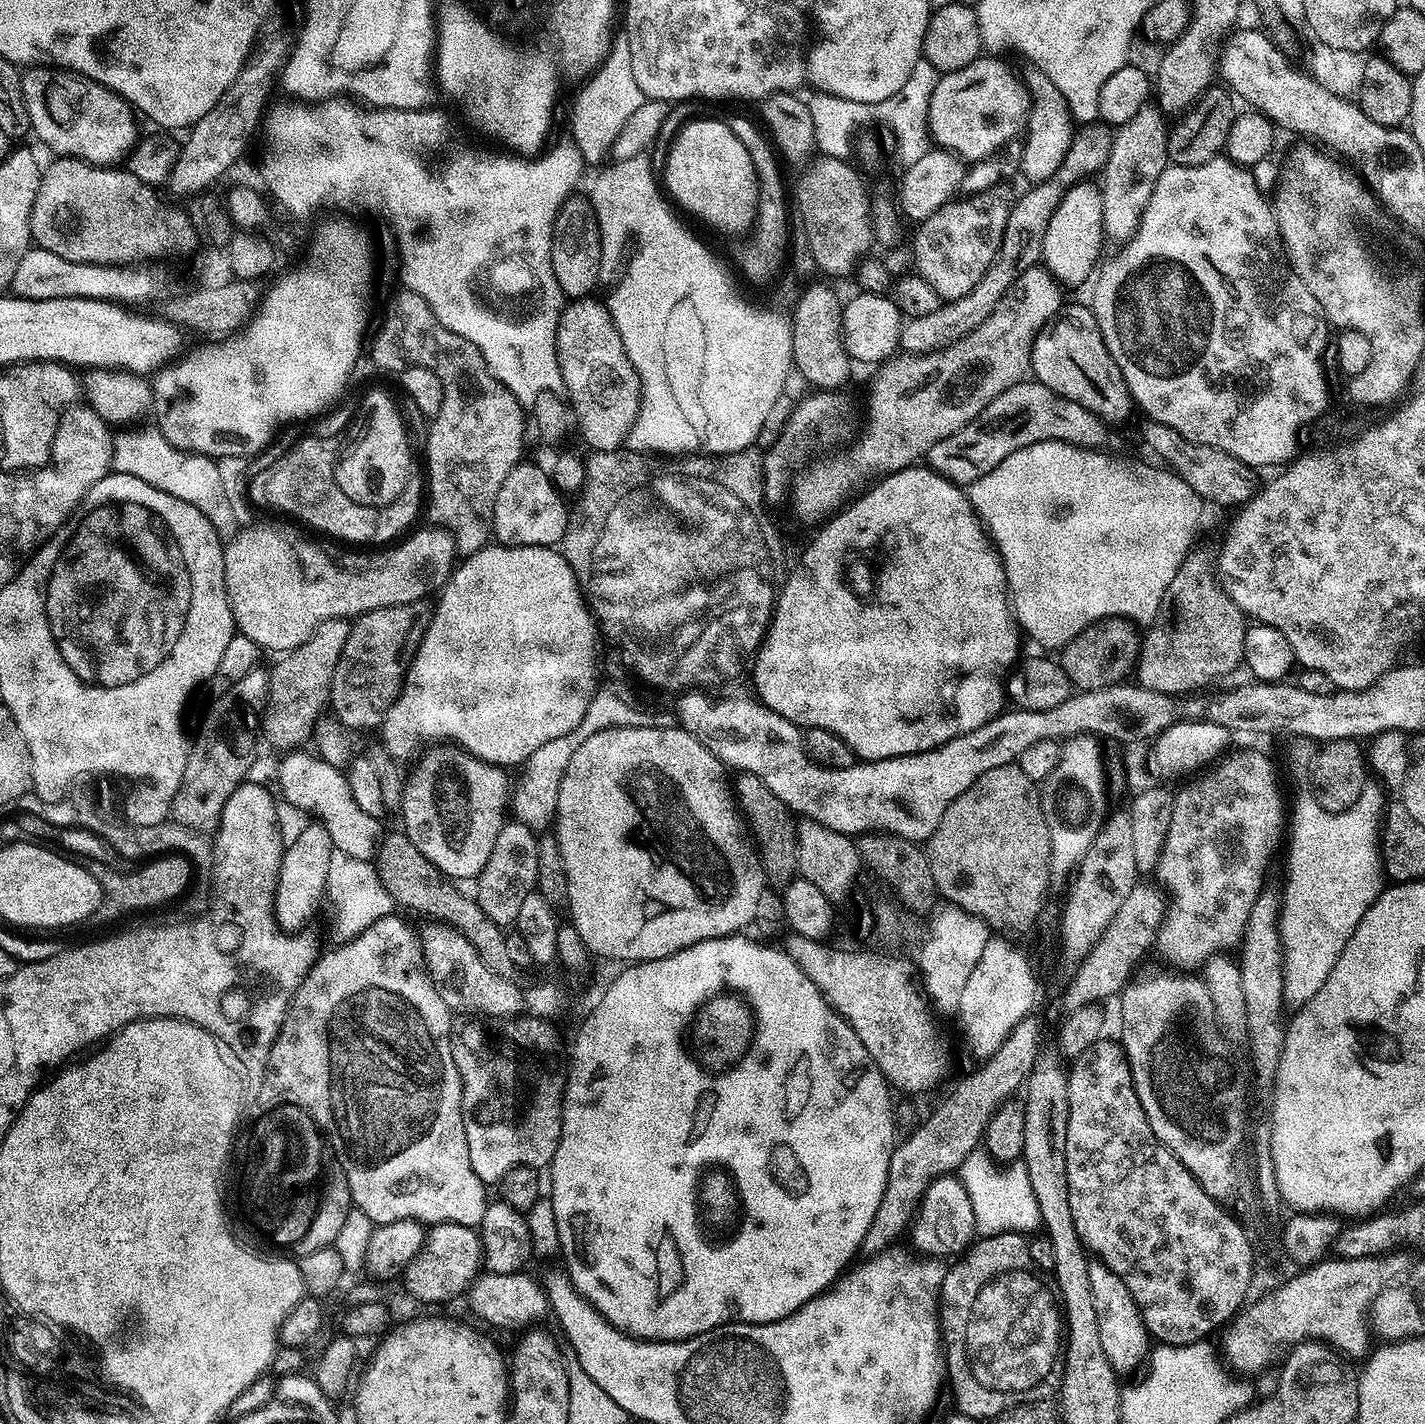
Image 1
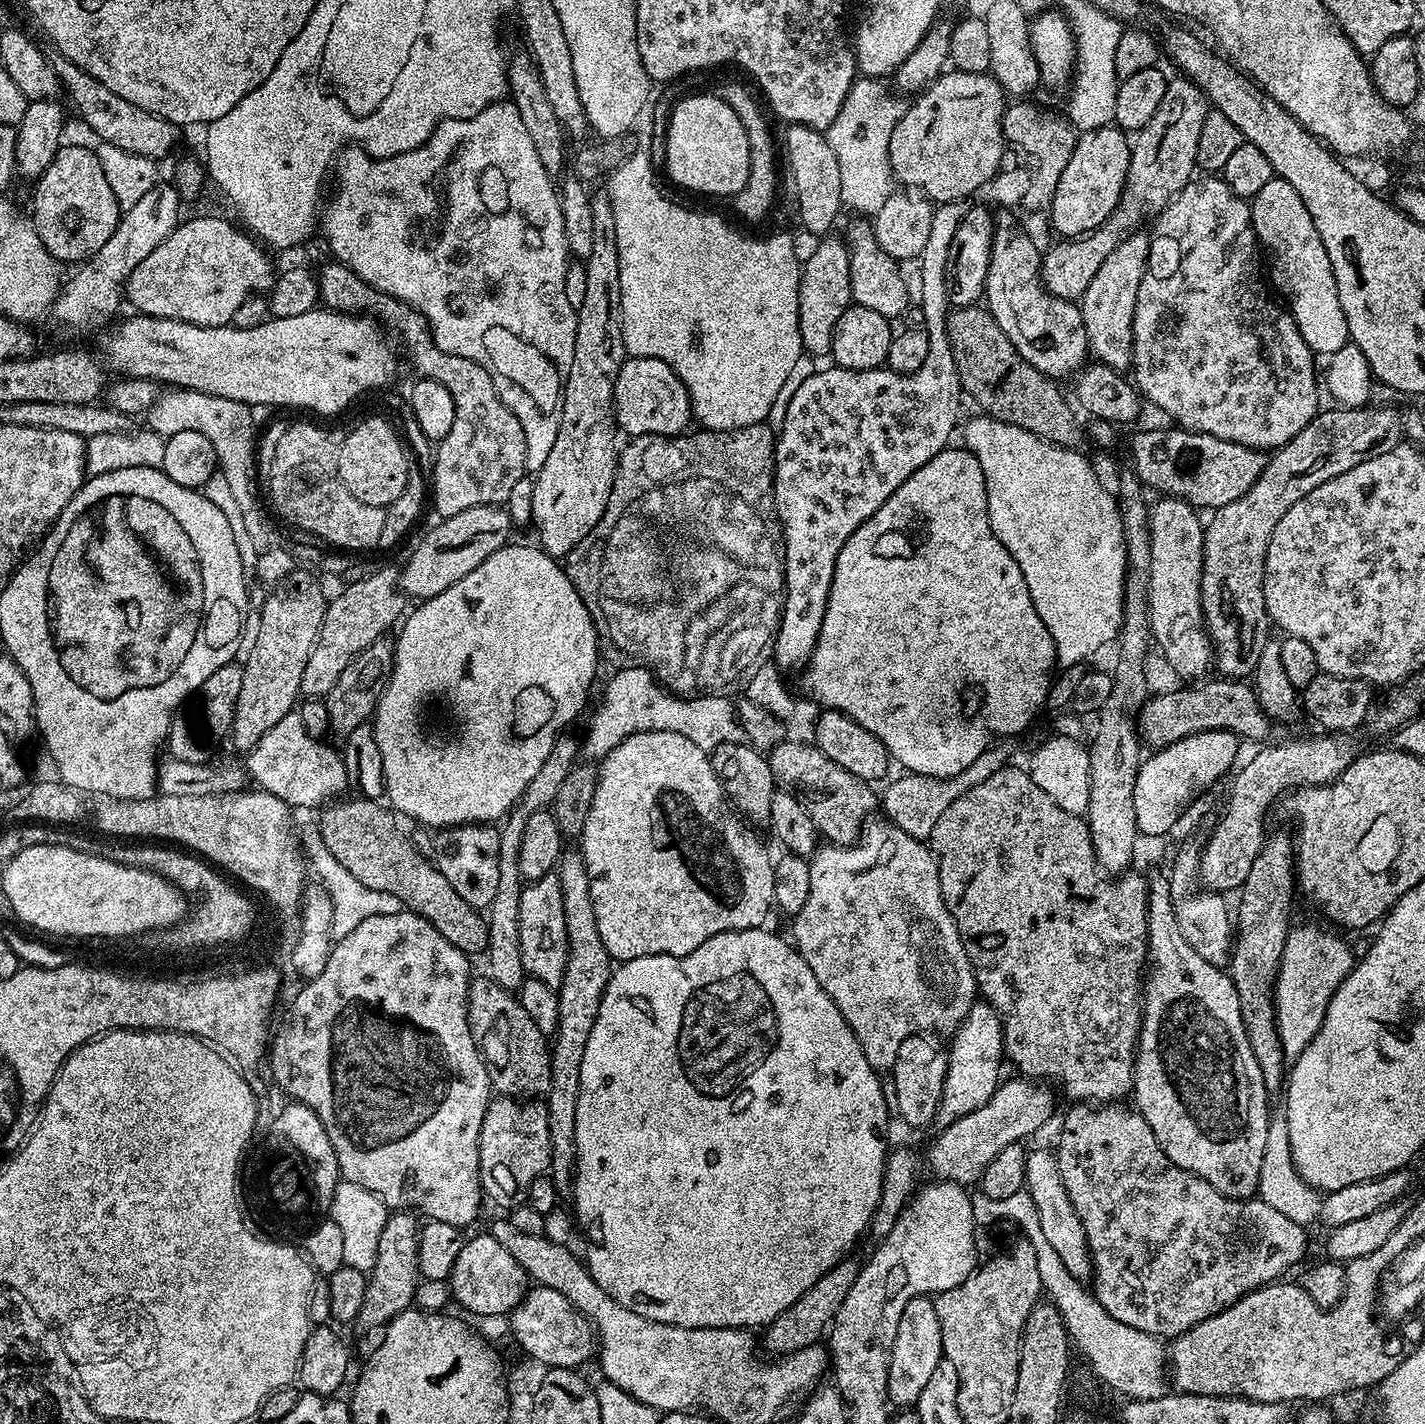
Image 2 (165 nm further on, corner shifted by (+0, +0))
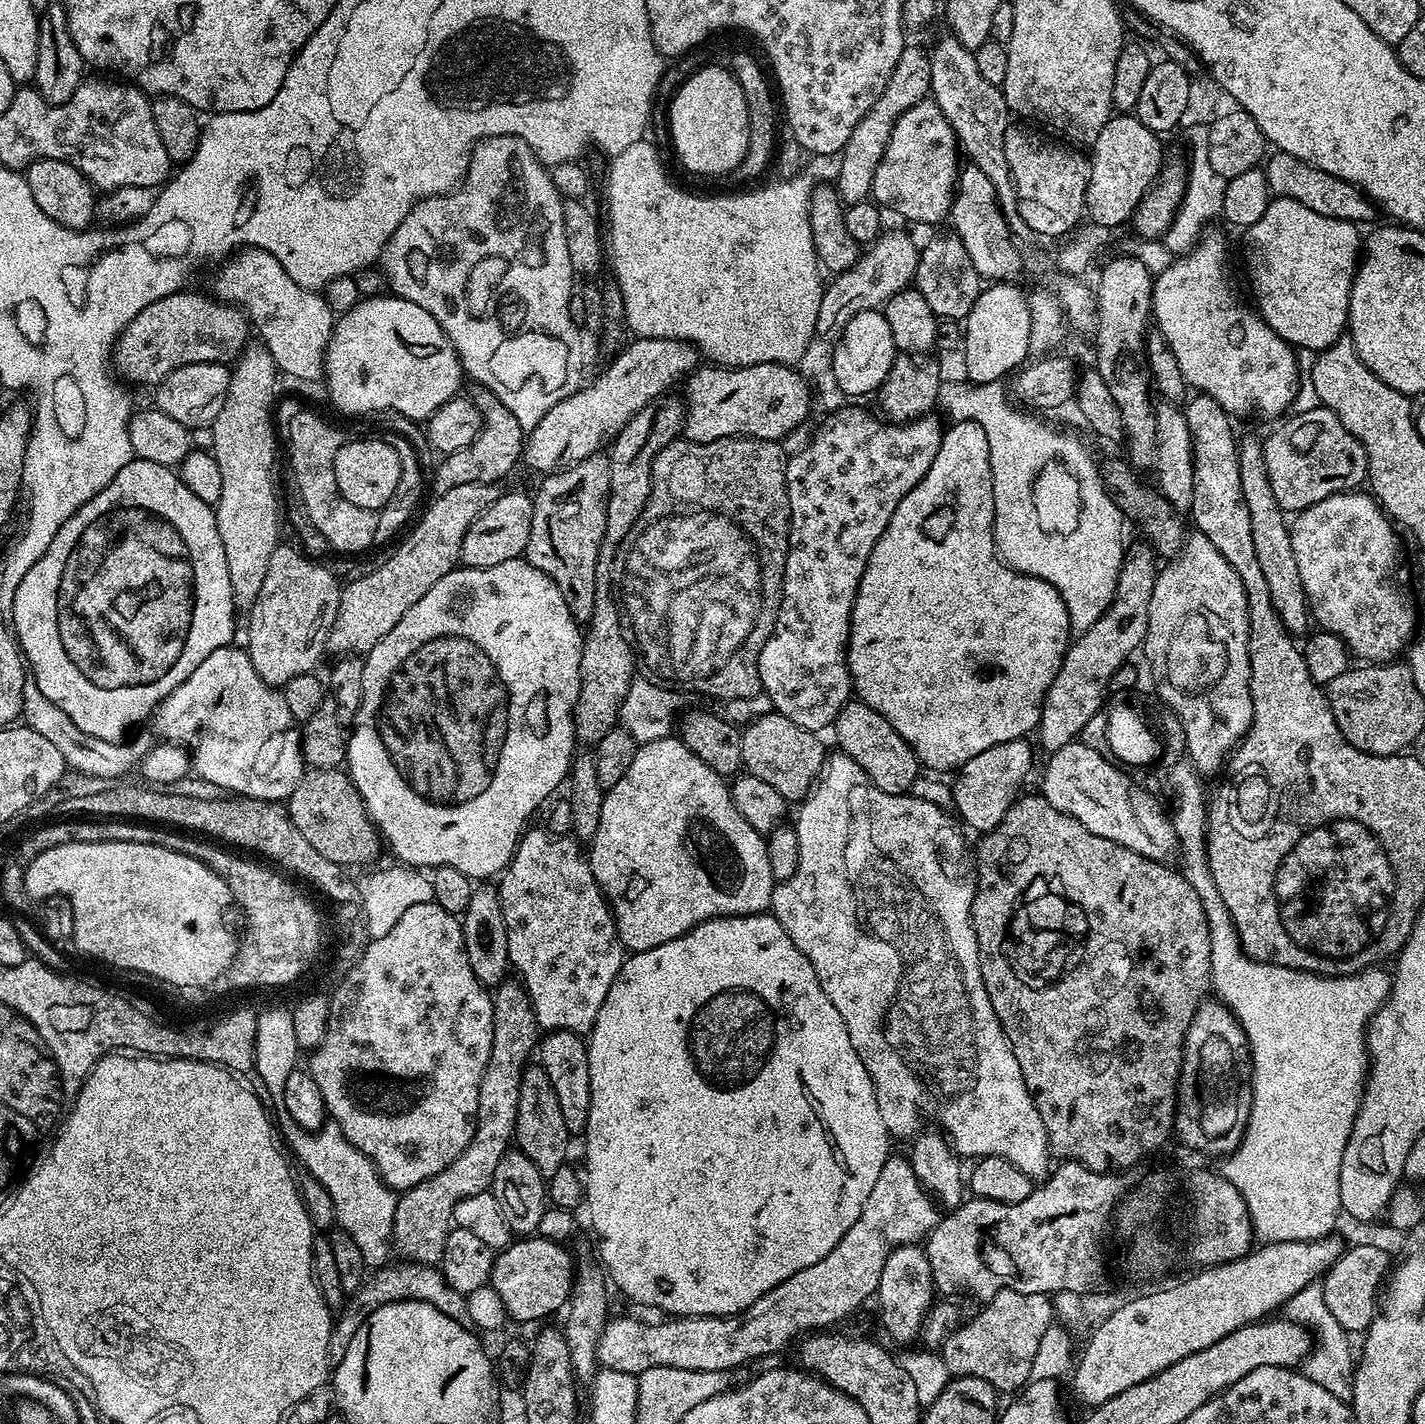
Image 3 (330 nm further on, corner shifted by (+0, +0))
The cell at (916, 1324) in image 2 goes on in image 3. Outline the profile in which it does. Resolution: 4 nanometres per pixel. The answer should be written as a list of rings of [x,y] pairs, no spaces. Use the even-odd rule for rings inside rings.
[[[903,1244],[894,1249],[890,1254],[890,1258],[886,1258],[886,1266],[882,1266],[882,1278],[875,1294],[875,1299],[880,1300],[880,1320],[884,1323],[885,1330],[900,1344],[910,1343],[915,1336],[917,1339],[921,1335],[929,1312],[934,1307],[932,1296],[935,1297],[936,1295],[936,1284],[932,1280],[930,1262],[923,1247],[920,1244]]]

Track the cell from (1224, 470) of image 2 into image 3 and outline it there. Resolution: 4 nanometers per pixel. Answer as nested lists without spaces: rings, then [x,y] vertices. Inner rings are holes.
[[[1329,408],[1296,412],[1284,422],[1277,432],[1269,434],[1263,446],[1270,490],[1285,513],[1299,514],[1322,498],[1359,489],[1367,481],[1368,459],[1362,442],[1338,422]]]

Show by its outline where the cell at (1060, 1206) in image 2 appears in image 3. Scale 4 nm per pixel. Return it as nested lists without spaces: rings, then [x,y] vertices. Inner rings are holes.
[[[839,750],[833,753],[833,756],[831,753],[825,759],[824,768],[811,793],[799,805],[800,813],[794,819],[798,834],[798,870],[794,870],[794,878],[781,880],[773,887],[771,915],[784,927],[786,934],[790,934],[794,946],[806,954],[810,966],[814,966],[814,974],[818,974],[822,990],[830,1002],[834,1002],[834,1010],[842,1014],[842,1022],[846,1022],[846,1034],[850,1034],[850,1042],[872,1079],[874,1094],[878,1098],[878,1114],[882,1114],[882,1122],[886,1122],[889,1137],[915,1137],[922,1128],[920,1111],[925,1108],[932,1112],[936,1108],[936,1116],[941,1124],[939,1127],[946,1133],[957,1156],[1006,1158],[1006,1162],[1014,1162],[1022,1174],[1033,1178],[1047,1177],[1050,1172],[1050,1149],[1046,1126],[1042,1126],[1042,1114],[1038,1114],[1034,1106],[1034,1098],[1018,1066],[1018,1058],[1014,1058],[1014,1050],[998,1022],[998,1014],[994,1014],[994,1006],[990,1006],[990,994],[986,994],[986,986],[982,982],[980,951],[972,925],[972,903],[978,883],[973,853],[964,845],[963,834],[948,821],[949,813],[945,809],[911,794],[886,794],[874,786],[854,758],[845,756]]]

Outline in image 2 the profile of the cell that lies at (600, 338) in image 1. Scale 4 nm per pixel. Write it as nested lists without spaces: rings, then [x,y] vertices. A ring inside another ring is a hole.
[[[633,356],[625,359],[618,370],[612,394],[614,420],[623,430],[632,436],[677,436],[690,424],[692,402],[688,398],[688,388],[678,378],[670,365],[654,357]]]

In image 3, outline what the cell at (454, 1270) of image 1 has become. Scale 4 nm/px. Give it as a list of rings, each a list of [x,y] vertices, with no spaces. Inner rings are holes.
[[[532,1234],[509,1243],[507,1248],[495,1253],[490,1287],[498,1294],[498,1298],[502,1298],[505,1313],[511,1319],[513,1316],[516,1320],[540,1320],[543,1316],[554,1315],[559,1308],[561,1311],[567,1305],[568,1296],[572,1292],[574,1259],[572,1260],[571,1254],[566,1249],[564,1244],[556,1244],[553,1240],[545,1240],[539,1234]]]

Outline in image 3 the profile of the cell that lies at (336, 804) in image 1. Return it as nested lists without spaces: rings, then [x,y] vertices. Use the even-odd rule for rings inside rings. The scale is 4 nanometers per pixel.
[[[236,647],[214,650],[214,654],[210,654],[210,658],[206,658],[206,662],[202,662],[202,666],[198,666],[198,670],[194,670],[194,674],[182,682],[182,686],[173,690],[156,707],[154,732],[164,742],[188,740],[190,764],[195,775],[203,777],[225,793],[249,800],[284,802],[306,771],[304,753],[300,751],[301,729],[294,723],[290,709],[286,707],[283,691],[262,682],[247,651],[243,647]]]

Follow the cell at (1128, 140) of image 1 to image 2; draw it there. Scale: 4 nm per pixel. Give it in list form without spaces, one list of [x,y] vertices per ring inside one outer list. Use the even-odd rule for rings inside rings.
[[[1130,234],[1112,254],[1107,255],[1106,262],[1098,266],[1098,274],[1094,274],[1078,304],[1086,326],[1091,355],[1115,372],[1127,373],[1132,368],[1134,306],[1138,298],[1138,286],[1148,267],[1149,237],[1140,235]]]

